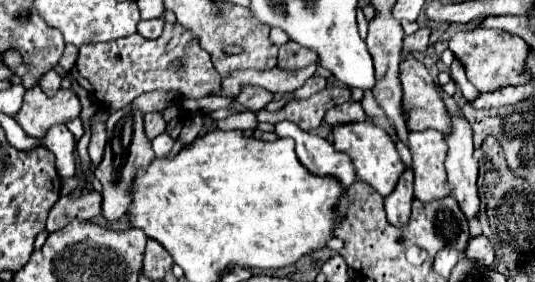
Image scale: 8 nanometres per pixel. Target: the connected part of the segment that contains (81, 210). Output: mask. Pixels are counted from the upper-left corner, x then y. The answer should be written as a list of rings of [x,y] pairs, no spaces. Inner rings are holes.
[[[87,192],[79,197],[60,196],[49,212],[46,230],[55,232],[73,220],[91,220],[101,212],[101,194]]]

